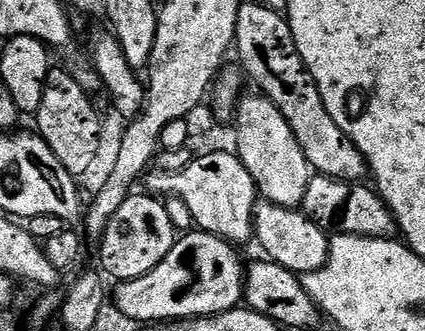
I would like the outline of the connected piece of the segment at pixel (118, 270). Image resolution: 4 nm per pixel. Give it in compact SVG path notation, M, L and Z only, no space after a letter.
M148 193L136 194L129 194L128 198L122 201L118 213L110 217L106 233L98 240L101 263L99 266L105 276L113 275L113 280L116 281L137 279L150 273L150 269L154 269L154 265L158 265L158 261L162 261L162 257L170 253L178 238L178 232L174 229L170 213L166 213L163 202Z

